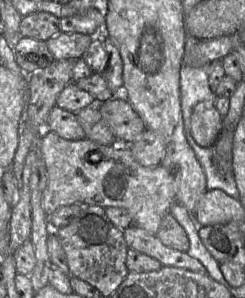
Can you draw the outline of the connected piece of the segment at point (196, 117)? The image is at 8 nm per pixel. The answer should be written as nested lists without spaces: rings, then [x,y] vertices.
[[[199,102],[192,111],[190,133],[201,147],[212,147],[223,126],[223,117],[212,102]]]

